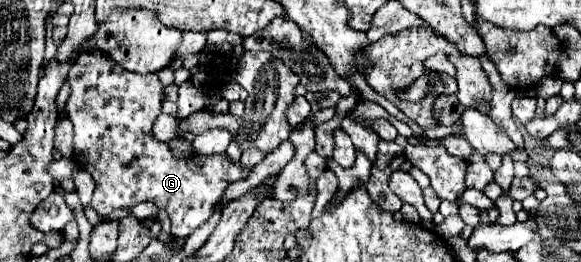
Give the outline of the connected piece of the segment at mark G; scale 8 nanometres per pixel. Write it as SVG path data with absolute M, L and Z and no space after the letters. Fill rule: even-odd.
M94 49L80 53L68 73L68 81L72 85L72 93L66 107L68 117L74 125L74 163L78 167L84 167L96 181L92 207L98 211L100 217L118 207L134 207L134 203L152 201L156 203L156 207L166 209L172 221L172 235L186 239L196 227L208 221L214 211L214 203L224 195L226 187L250 173L250 169L242 169L240 163L228 163L228 157L224 153L212 157L192 155L188 159L174 159L168 145L152 137L152 123L162 113L164 101L164 85L160 83L156 73L130 73L112 63L112 59L108 59L102 51Z

